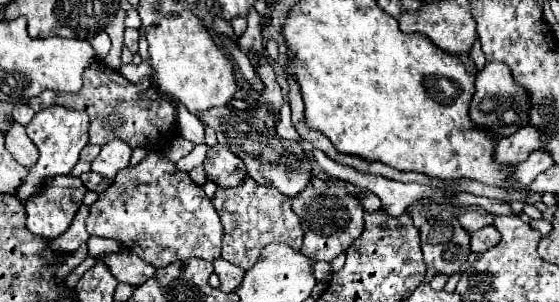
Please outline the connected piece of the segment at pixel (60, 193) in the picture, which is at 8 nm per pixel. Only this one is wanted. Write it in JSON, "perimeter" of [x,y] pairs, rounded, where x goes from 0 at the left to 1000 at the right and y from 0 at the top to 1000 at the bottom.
{"perimeter":[[[102,583],[102,589],[81,596],[77,636],[59,649],[52,669],[45,669],[52,768],[59,768],[66,781],[77,781],[84,795],[95,795],[95,788],[109,781],[123,755],[123,735],[131,735],[138,695],[145,689],[152,636],[156,629],[148,616],[145,589],[134,589],[134,583]]]}

